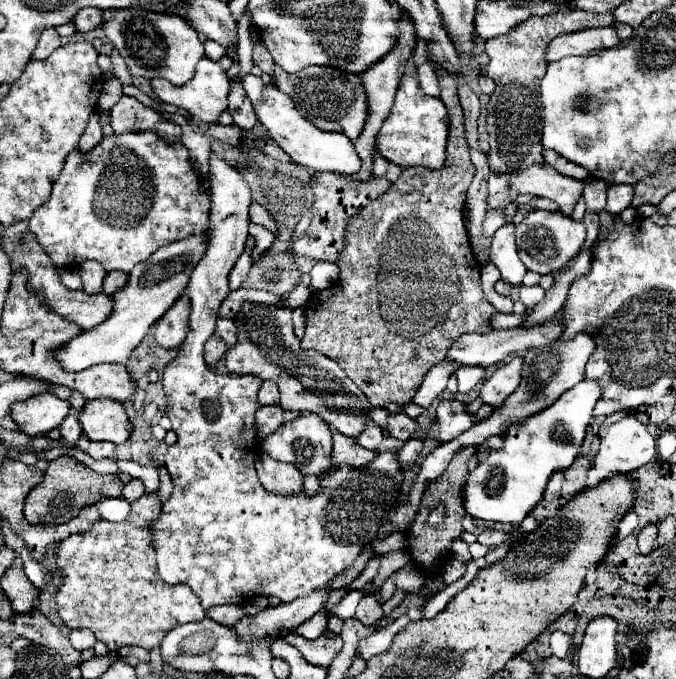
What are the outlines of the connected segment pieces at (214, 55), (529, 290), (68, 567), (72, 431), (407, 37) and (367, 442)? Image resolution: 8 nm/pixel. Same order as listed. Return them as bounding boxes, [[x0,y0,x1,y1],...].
[[204,41,226,61],[518,285,546,309],[56,493,206,651],[60,415,82,445],[354,11,416,179],[356,421,382,451]]

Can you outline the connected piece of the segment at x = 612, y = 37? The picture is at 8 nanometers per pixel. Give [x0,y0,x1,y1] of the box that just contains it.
[546,27,620,61]

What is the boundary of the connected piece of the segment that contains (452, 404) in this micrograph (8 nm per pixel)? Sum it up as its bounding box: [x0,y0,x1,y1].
[438,399,476,443]

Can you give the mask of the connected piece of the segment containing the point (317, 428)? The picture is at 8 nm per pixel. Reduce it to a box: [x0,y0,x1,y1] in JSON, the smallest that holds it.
[262,413,332,479]

